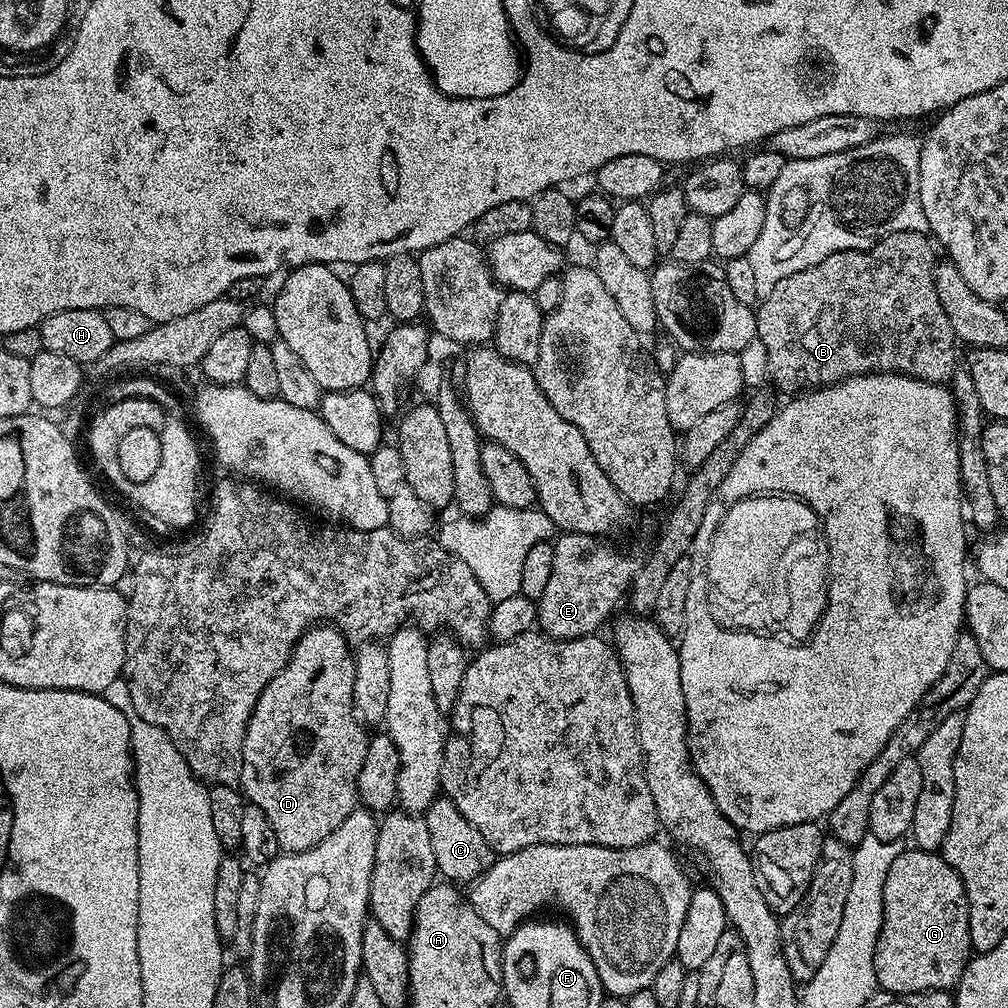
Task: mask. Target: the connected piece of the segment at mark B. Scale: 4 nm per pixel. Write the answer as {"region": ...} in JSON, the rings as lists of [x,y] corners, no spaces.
{"region":[[[895,232],[877,240],[870,248],[851,248],[845,252],[835,252],[806,270],[798,270],[798,274],[790,274],[790,278],[782,278],[782,282],[778,282],[778,286],[774,286],[774,290],[770,290],[770,294],[763,297],[755,309],[756,339],[762,342],[762,346],[766,346],[771,383],[776,383],[782,391],[788,392],[787,394],[799,394],[805,390],[822,388],[825,384],[836,384],[851,376],[867,376],[870,372],[900,372],[904,376],[913,376],[935,384],[951,381],[952,374],[958,367],[955,352],[958,341],[950,326],[950,318],[946,318],[946,310],[942,310],[942,302],[938,302],[938,290],[934,290],[931,243],[933,244],[933,241],[923,232]]]}

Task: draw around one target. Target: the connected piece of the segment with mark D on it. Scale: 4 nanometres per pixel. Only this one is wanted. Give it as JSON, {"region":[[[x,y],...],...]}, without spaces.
{"region":[[[335,626],[310,628],[305,632],[304,637],[296,643],[296,649],[292,651],[292,656],[288,659],[288,665],[282,670],[278,670],[278,674],[269,682],[266,690],[262,690],[252,711],[242,746],[242,778],[239,787],[242,789],[247,803],[258,806],[258,810],[262,810],[262,814],[266,814],[266,819],[270,821],[270,827],[274,829],[274,835],[278,838],[280,847],[285,853],[305,852],[318,846],[318,842],[322,842],[322,838],[334,834],[334,830],[338,830],[338,826],[342,826],[342,822],[346,822],[348,815],[357,811],[356,779],[358,778],[358,770],[362,770],[362,761],[366,759],[370,736],[369,733],[364,733],[367,732],[365,725],[361,724],[360,718],[356,714],[356,708],[352,704],[355,669],[356,658],[353,649],[350,647],[348,639]]]}

